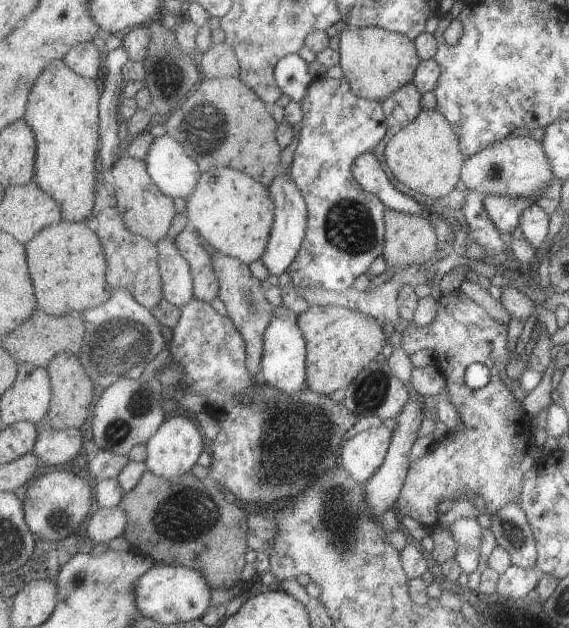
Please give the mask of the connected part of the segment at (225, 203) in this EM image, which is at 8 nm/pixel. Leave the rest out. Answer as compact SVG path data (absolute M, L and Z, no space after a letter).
M233 167L216 168L213 172L201 175L197 189L187 200L187 213L190 226L222 253L240 258L247 264L254 265L266 255L274 231L277 205L270 188L255 180L248 172Z

